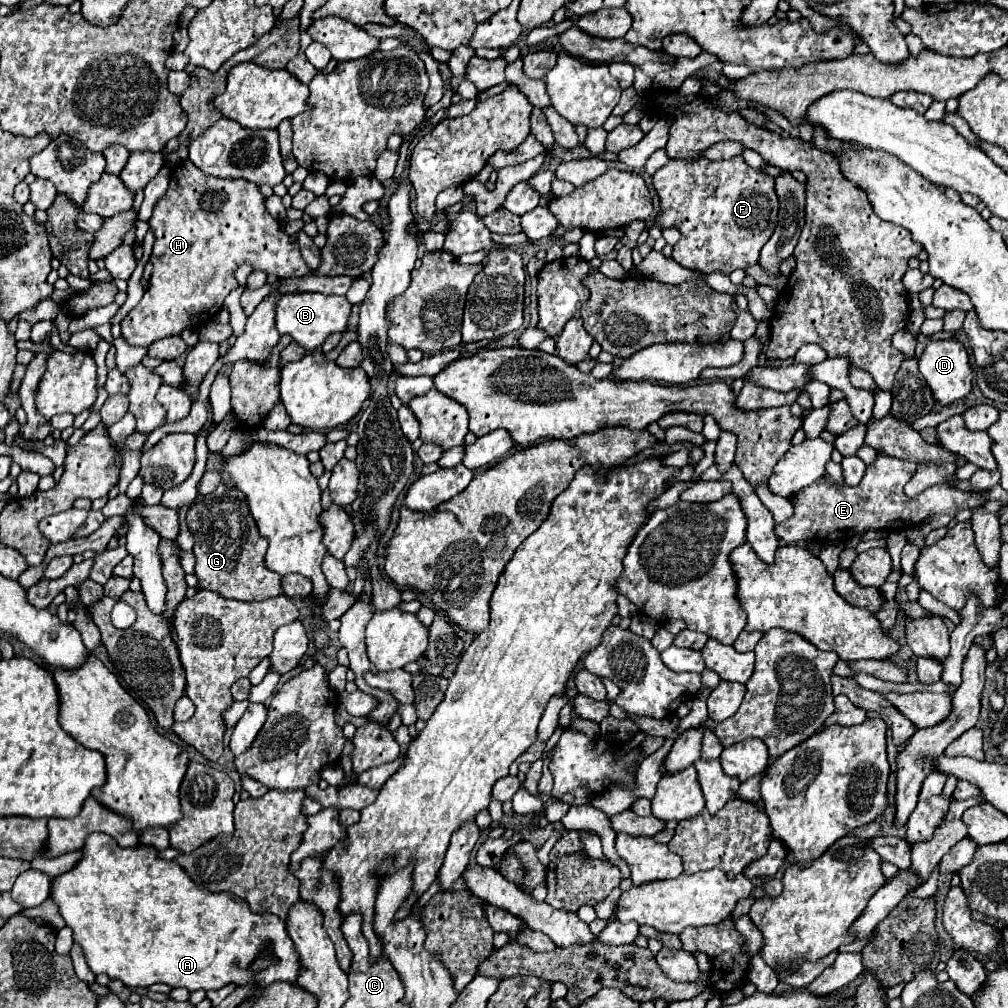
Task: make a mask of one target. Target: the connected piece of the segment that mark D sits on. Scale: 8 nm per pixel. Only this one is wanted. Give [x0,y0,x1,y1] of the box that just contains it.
[918,339,972,407]

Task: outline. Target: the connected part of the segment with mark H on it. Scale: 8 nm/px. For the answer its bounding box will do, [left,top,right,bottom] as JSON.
[120,159,310,347]

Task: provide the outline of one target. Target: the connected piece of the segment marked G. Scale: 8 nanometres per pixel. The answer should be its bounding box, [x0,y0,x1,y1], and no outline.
[186,483,282,603]

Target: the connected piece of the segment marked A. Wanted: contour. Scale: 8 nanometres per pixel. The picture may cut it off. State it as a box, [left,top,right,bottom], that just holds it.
[50,833,300,991]

